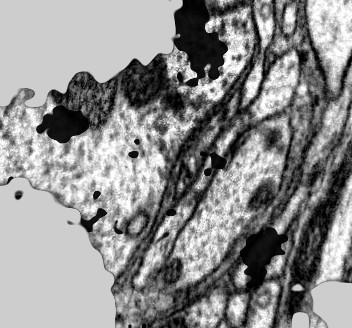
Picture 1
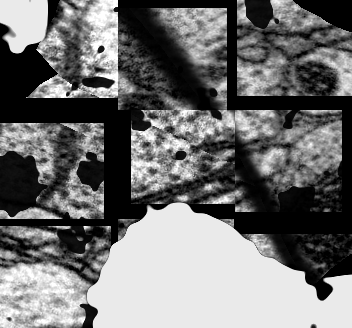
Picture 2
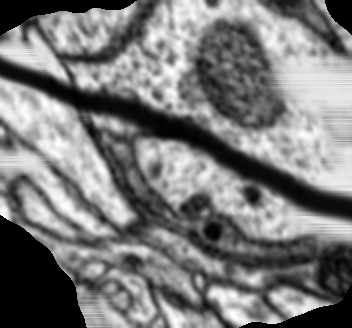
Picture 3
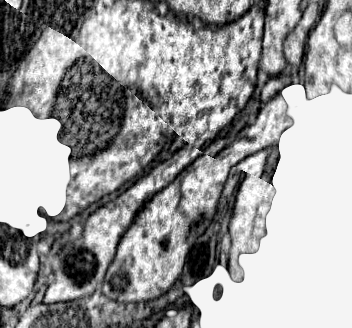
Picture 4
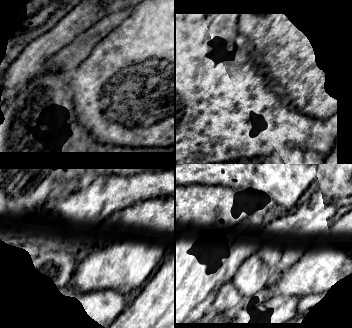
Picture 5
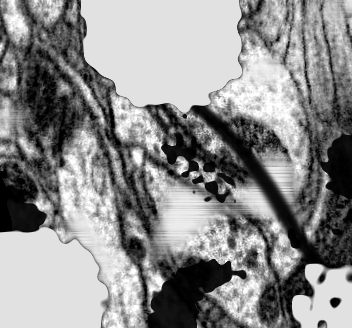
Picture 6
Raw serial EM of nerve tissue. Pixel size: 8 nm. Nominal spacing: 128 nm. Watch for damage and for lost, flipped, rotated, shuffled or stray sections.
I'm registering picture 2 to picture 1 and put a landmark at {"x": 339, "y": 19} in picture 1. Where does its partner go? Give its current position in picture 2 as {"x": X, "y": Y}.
{"x": 39, "y": 305}

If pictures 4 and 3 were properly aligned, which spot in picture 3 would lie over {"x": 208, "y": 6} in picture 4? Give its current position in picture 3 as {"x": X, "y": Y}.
{"x": 96, "y": 34}

